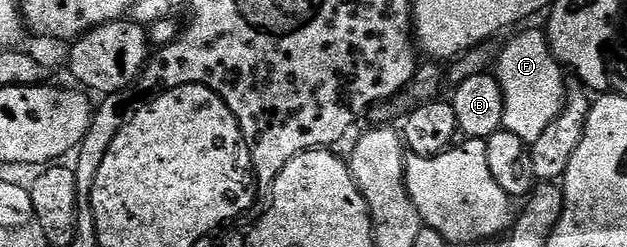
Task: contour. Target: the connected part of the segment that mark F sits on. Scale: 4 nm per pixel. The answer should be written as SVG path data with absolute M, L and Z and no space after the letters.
M544 28L529 29L509 41L509 46L497 61L495 76L503 91L503 127L511 135L519 135L526 145L532 147L535 139L547 131L565 105L567 84L561 64L553 58Z

